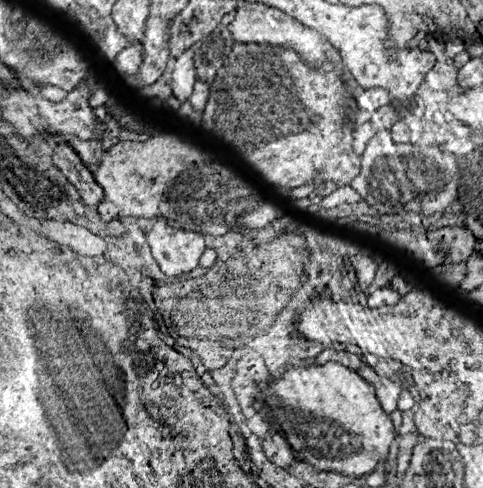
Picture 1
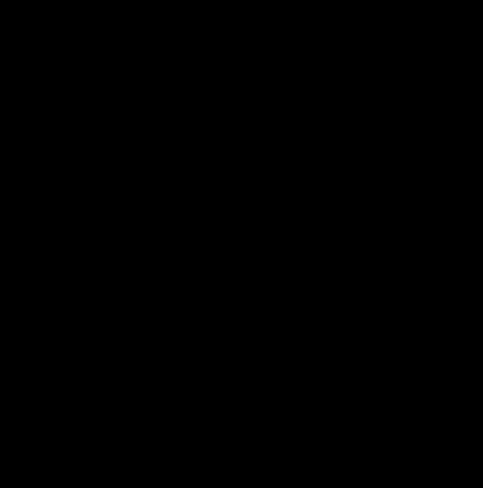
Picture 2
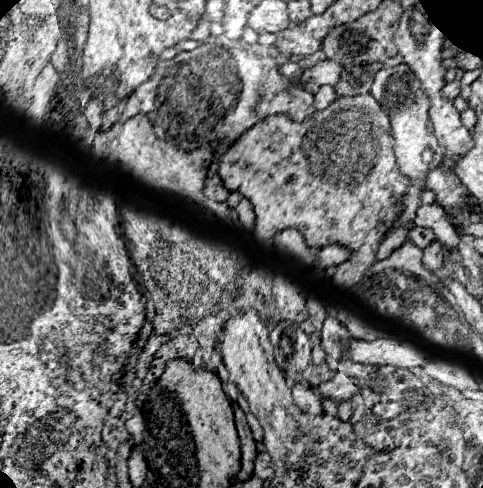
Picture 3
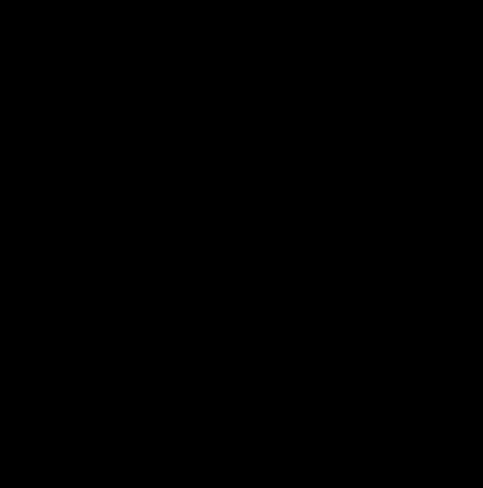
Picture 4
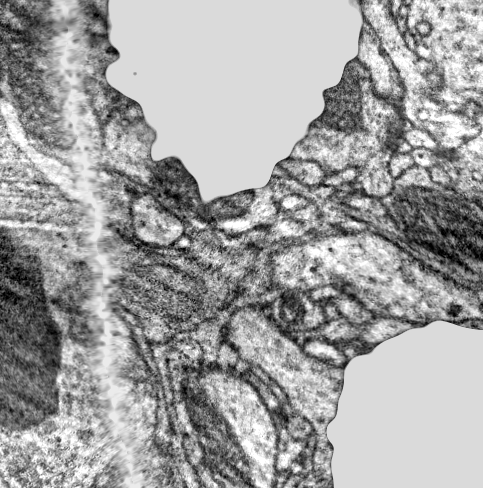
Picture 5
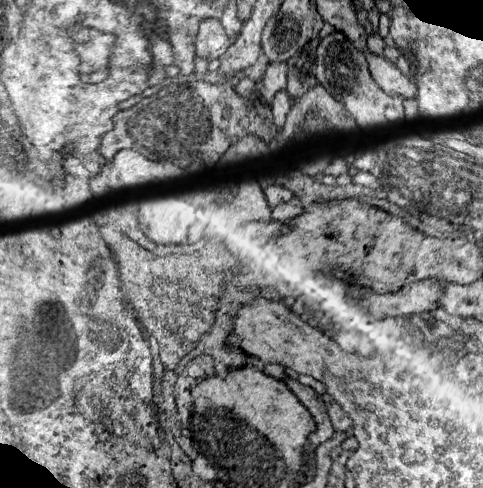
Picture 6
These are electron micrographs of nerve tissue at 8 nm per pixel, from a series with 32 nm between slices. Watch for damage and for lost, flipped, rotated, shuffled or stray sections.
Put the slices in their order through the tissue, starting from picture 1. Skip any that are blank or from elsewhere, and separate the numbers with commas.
1, 5, 3, 6

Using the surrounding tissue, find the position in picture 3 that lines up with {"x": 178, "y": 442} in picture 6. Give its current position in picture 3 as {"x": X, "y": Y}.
{"x": 127, "y": 397}

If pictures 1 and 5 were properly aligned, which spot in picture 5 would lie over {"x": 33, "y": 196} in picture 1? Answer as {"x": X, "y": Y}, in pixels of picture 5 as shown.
{"x": 47, "y": 134}

